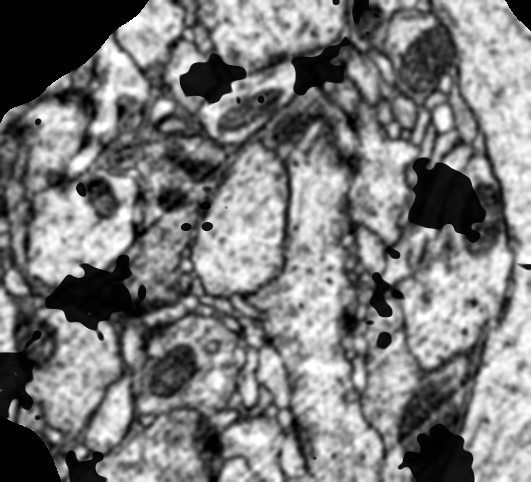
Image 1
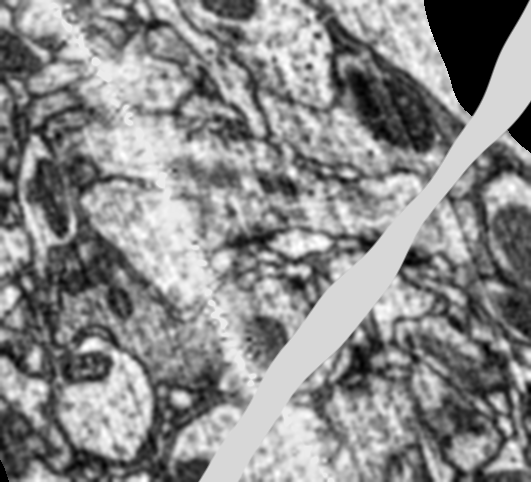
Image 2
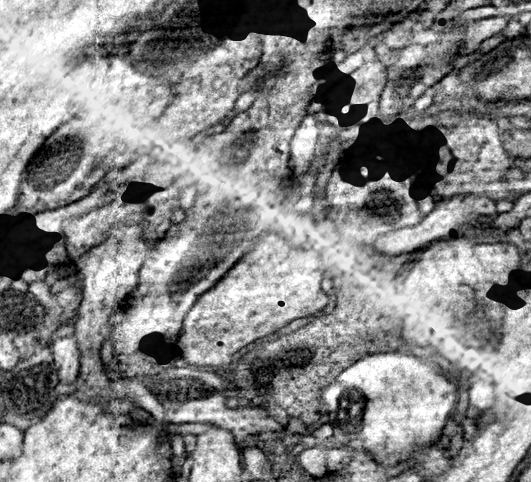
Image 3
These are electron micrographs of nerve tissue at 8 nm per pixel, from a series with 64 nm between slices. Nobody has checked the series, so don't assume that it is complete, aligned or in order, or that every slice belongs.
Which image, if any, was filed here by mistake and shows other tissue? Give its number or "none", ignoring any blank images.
none

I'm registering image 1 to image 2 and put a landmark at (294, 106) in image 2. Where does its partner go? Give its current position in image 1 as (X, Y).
(401, 321)

